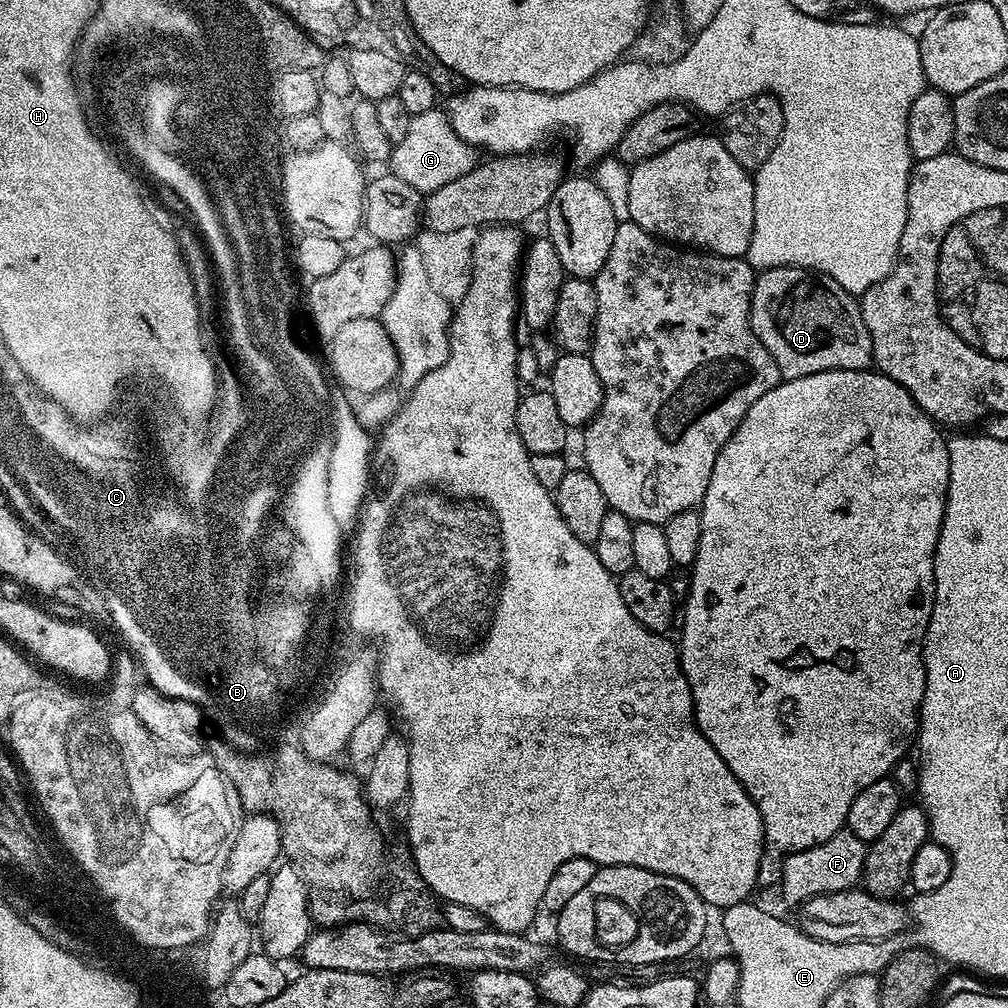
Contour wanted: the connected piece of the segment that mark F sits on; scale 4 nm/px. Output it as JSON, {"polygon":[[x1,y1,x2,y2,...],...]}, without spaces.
{"polygon":[[843,828,824,843,804,851,789,853,783,859,783,876,778,885,785,902,800,906,818,894,844,892,846,889,857,887,863,879,867,849,865,841]]}

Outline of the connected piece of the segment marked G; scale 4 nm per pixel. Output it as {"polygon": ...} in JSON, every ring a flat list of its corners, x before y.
{"polygon":[[439,107,426,110,426,114,413,116,410,130,402,142,392,145,390,161,391,175,402,178,409,186,414,186,422,194,427,194,446,186,446,182,454,182,454,178,462,178,478,163,477,149,467,144,454,130,448,120,447,111]]}

